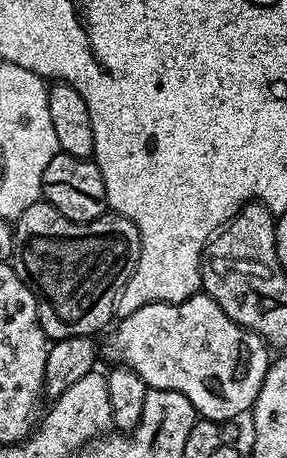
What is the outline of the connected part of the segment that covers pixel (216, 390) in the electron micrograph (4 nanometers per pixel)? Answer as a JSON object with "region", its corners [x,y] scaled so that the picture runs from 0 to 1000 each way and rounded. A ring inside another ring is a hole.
{"region":[[[693,635],[634,659],[533,657],[481,679],[436,686],[408,710],[411,721],[369,747],[352,747],[352,777],[373,779],[383,793],[443,797],[519,847],[627,854],[641,871],[669,880],[679,904],[728,919],[815,919],[840,902],[868,904],[882,895],[920,819],[941,806],[944,764],[906,731],[794,697],[794,688],[767,679],[767,662],[742,657],[718,638]]]}

